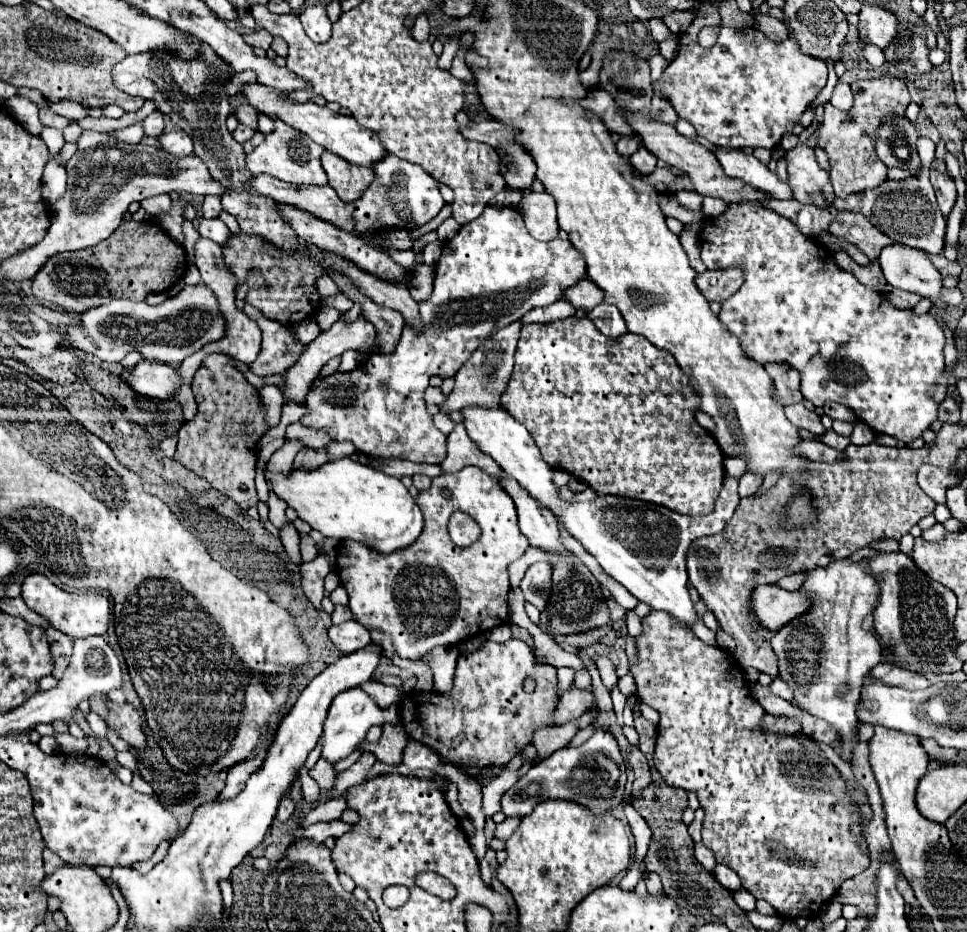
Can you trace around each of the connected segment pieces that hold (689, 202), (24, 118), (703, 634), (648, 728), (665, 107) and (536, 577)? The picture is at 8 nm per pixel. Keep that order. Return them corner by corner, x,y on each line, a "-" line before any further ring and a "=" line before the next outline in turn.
683,189
683,191
677,191
675,197
681,201
681,205
685,205
685,207
689,207
689,209
693,209
693,211
697,211
699,205
701,205
699,195
697,195
695,191
685,191
685,189
=
15,95
11,99
7,99
7,109
15,115
15,119
19,123
23,123
27,127
27,131
31,135
41,135
41,123
37,117
37,105
25,97
25,95
=
701,619
695,621
695,627
697,627
697,629
693,629
693,633
695,633
701,641
705,641
705,643
709,643
709,645
715,645
715,635
713,635
713,631
709,631
709,629
703,625
=
643,715
635,717
635,729
639,733
639,749
643,751
643,755
649,761
649,767
653,767
653,749
655,749
655,739
657,739
657,727
647,721
=
659,95
653,97
651,115
653,115
657,121
663,121
663,123
669,123
669,125
675,125
675,121
677,121
677,113
675,113
673,105
671,105
667,99
659,97
=
543,561
531,565
521,581
525,599
533,603
539,611
547,611
547,603
551,595
551,575
553,575
553,565

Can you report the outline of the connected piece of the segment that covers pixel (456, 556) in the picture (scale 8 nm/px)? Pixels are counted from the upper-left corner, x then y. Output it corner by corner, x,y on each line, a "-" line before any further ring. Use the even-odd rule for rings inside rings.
465,467
457,473
441,475
431,481
427,491
421,491
415,499
423,513
423,531
407,549
397,553
381,555
365,543
345,539
337,547
337,569
343,581
343,587
349,593
349,609
355,613
357,621
365,627
377,627
393,637
393,645
403,659
419,659
437,645
457,645
469,635
485,633
497,625
509,621
507,593
511,589
507,567
523,557
529,547
527,537
519,531
517,513
513,499
499,487
499,483
477,467
-
453,511
463,511
471,515
479,527
481,537
473,545
461,549
457,547
447,533
447,521

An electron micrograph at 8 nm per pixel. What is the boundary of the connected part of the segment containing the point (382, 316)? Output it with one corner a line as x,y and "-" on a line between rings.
329,271
329,273
331,273
331,279
335,279
337,285
343,289
343,293
347,297
351,297
355,303
361,305
365,319
369,319
375,325
377,339
375,339
373,351
383,353
383,355
393,353
395,347
397,347
397,341
401,337
403,325
405,325
401,313
397,313
393,309
387,309
387,307
381,307
381,305
375,305
373,301
369,301
369,297
359,295
357,289
353,287
353,283
349,283
347,277
341,277
339,273
333,273
333,271

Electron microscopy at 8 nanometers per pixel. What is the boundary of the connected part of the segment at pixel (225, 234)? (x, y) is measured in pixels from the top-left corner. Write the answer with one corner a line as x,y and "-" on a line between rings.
217,217
217,219
201,219
201,223
199,223
199,235
201,237
207,237
207,239
213,239
215,243
219,243
219,245
225,245
225,241
229,239
229,235
231,235
231,231
227,229
227,225

